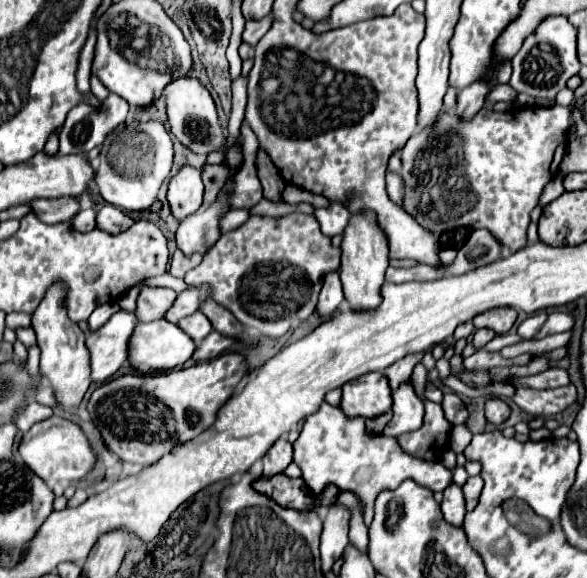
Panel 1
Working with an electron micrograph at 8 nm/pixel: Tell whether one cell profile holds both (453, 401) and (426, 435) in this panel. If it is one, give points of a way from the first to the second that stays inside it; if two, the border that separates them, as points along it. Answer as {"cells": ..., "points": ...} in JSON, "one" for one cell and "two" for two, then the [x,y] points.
{"cells":"two","points":[[440,403],[445,418],[449,420],[451,424],[454,425]]}

